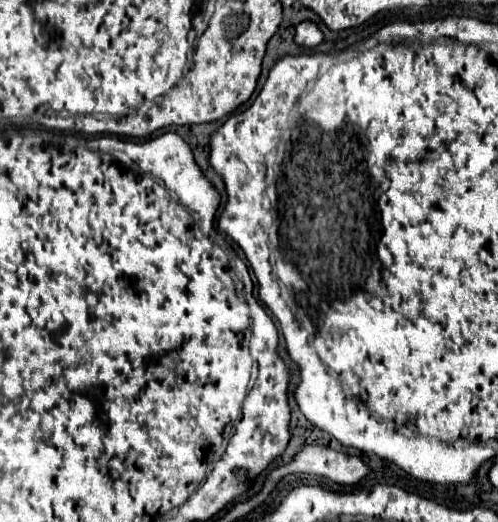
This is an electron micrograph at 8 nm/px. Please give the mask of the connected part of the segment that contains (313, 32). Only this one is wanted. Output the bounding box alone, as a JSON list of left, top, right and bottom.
[295,21,323,47]

